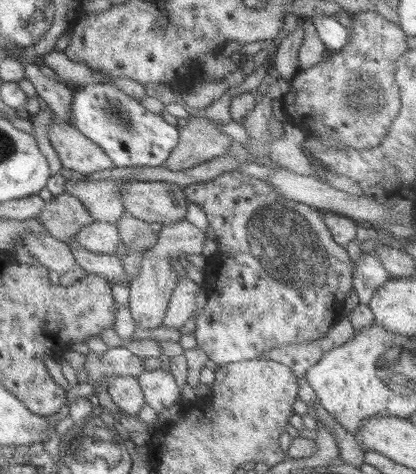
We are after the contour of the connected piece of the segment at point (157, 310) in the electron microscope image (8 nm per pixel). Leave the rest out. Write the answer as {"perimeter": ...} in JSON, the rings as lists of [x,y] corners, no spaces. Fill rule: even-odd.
{"perimeter":[[[187,219],[162,225],[157,243],[144,251],[137,276],[129,285],[129,308],[139,335],[149,334],[151,330],[162,326],[175,285],[183,281],[173,270],[172,262],[175,259],[184,262],[188,254],[203,254],[203,242],[207,239],[206,233]]]}

